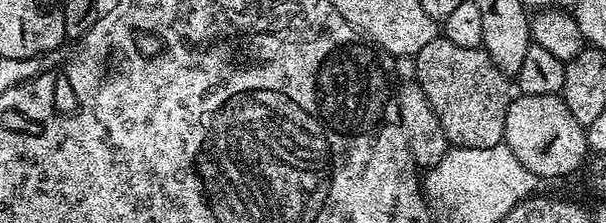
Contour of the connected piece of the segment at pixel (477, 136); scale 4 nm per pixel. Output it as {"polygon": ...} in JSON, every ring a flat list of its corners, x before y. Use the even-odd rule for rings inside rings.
{"polygon":[[437,36,413,57,414,81,421,92,425,92,425,100,429,100,437,120,441,120,441,128,445,128,445,136,452,147,487,149,503,142,505,116,513,97,513,86,508,75,493,64,486,50,461,48,447,38]]}

